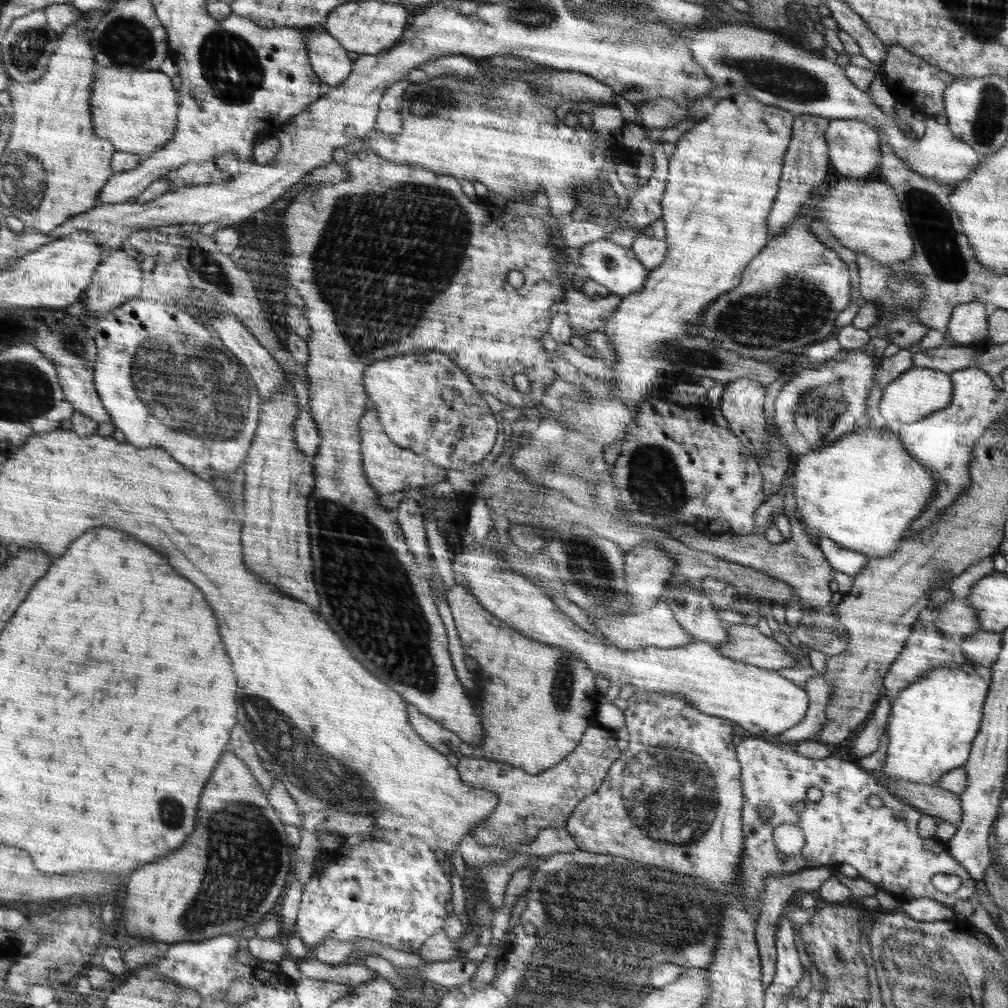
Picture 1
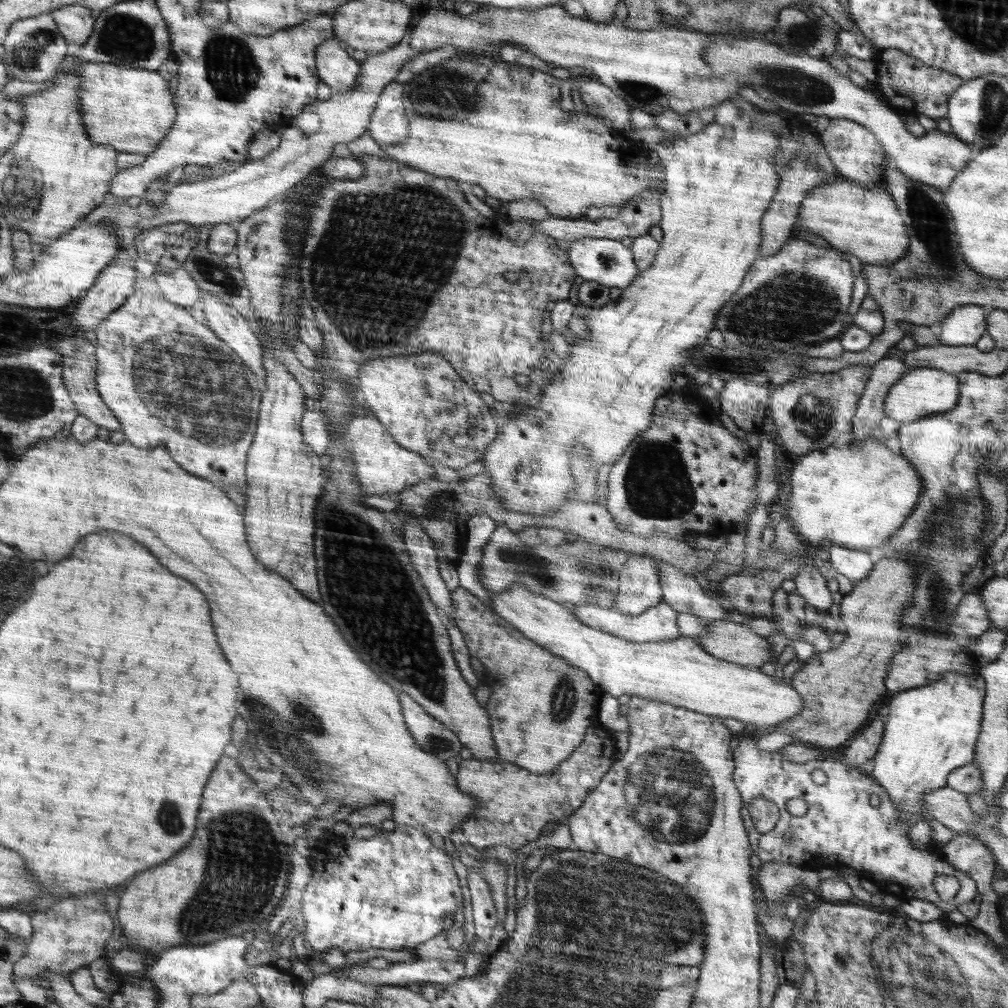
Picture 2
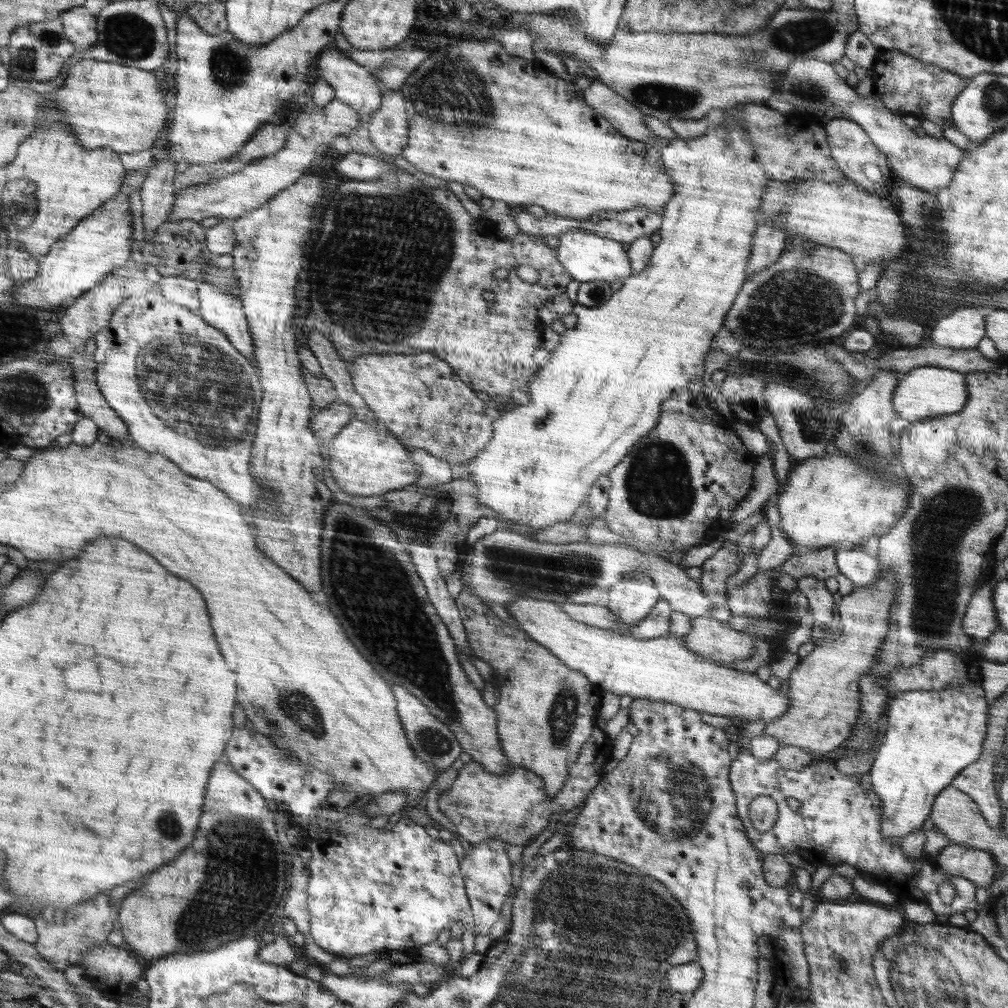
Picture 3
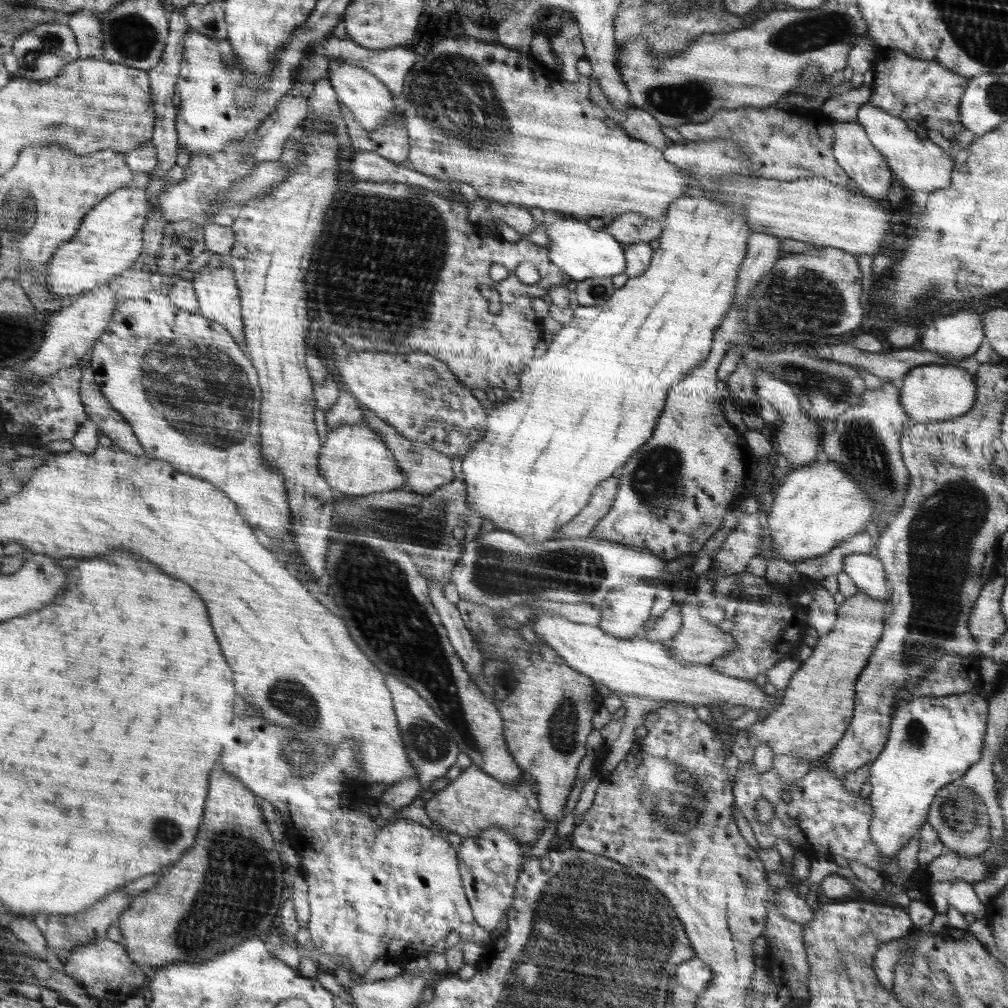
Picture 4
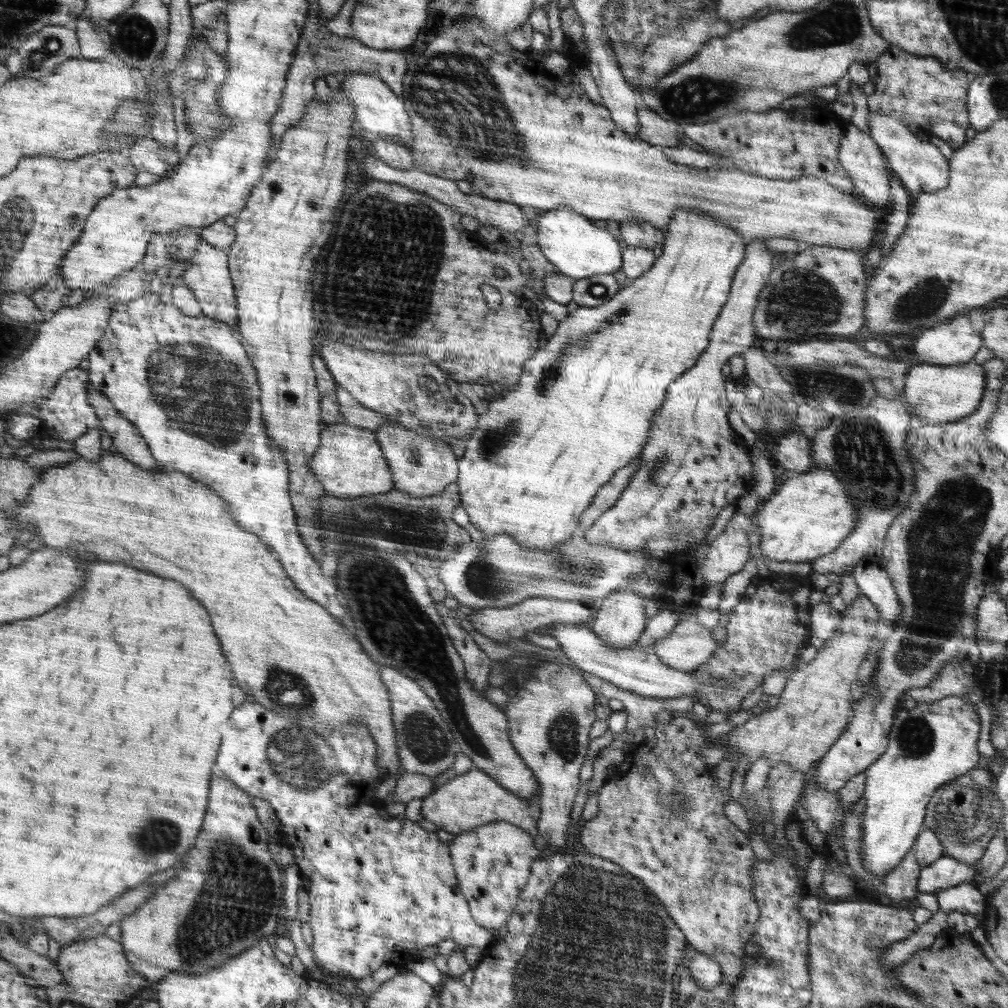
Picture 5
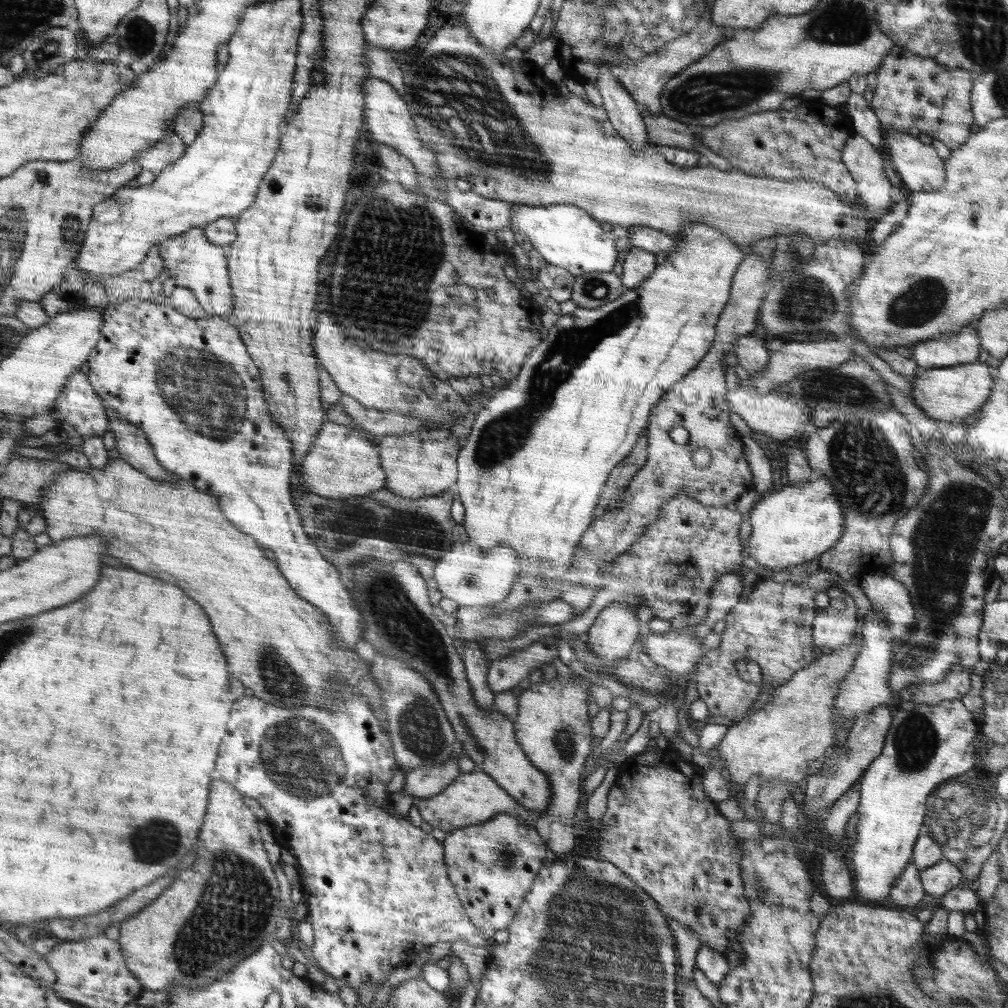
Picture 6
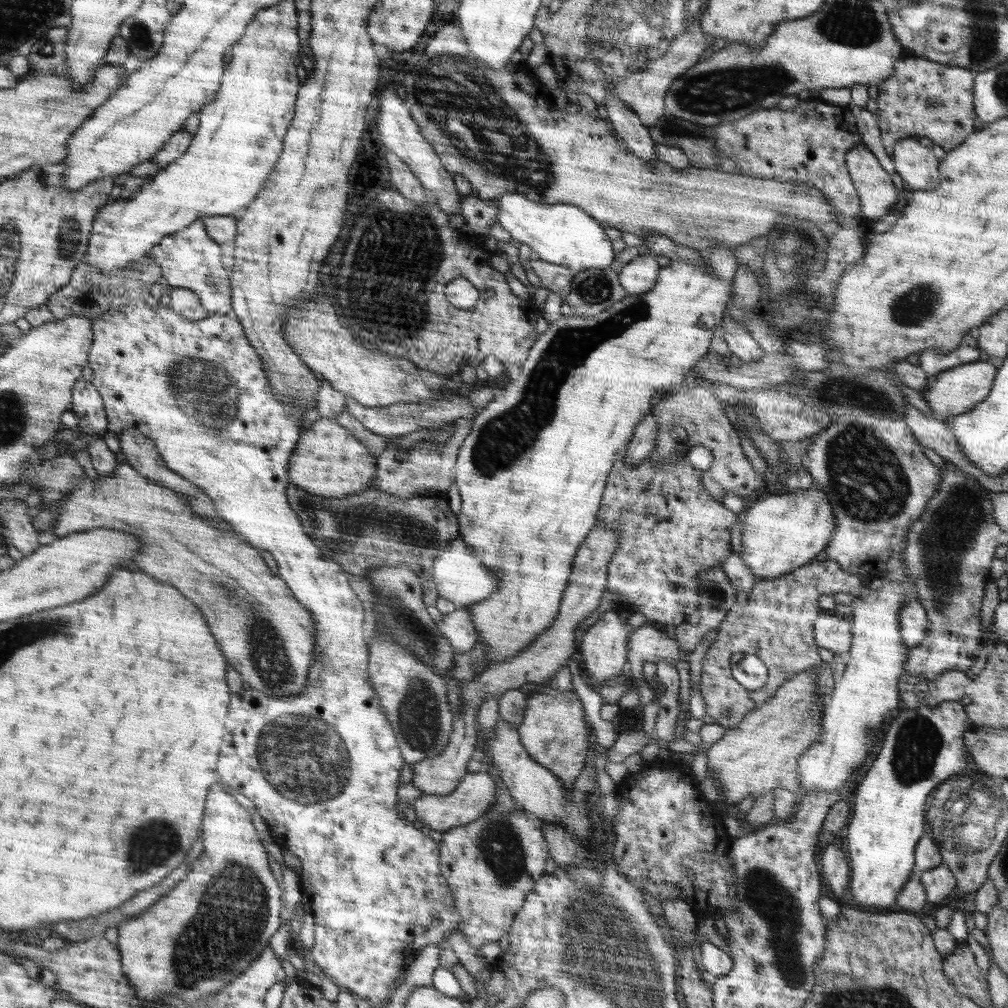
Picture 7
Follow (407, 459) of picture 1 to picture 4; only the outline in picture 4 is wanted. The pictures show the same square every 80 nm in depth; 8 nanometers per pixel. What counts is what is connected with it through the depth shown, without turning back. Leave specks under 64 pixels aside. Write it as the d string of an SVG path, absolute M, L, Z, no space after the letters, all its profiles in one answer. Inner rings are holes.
M362 423L342 425L328 431L319 454L319 469L332 488L348 497L395 491L403 488L407 480L382 437Z

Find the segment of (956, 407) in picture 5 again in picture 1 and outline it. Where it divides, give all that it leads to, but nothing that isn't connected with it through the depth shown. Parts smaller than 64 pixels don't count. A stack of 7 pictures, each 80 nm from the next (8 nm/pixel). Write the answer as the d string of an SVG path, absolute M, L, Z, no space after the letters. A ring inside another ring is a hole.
M910 367L883 388L879 402L880 414L895 426L916 422L934 411L946 408L953 395L952 379L948 373L928 367Z

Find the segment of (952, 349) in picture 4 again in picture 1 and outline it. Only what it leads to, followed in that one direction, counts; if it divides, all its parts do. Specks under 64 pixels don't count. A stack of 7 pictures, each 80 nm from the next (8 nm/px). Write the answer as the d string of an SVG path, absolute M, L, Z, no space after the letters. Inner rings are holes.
M980 301L959 304L948 323L948 334L962 346L978 343L988 334L986 305Z

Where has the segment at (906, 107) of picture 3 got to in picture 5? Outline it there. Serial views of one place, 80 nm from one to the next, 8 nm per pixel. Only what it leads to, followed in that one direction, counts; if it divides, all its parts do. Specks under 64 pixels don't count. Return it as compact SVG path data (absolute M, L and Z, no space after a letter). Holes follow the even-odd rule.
M893 45L877 56L875 62L878 70L878 79L874 82L876 90L867 97L872 113L924 130L942 139L954 150L966 144L966 131L971 128L966 109L970 75L960 70L947 70L932 57L916 56Z

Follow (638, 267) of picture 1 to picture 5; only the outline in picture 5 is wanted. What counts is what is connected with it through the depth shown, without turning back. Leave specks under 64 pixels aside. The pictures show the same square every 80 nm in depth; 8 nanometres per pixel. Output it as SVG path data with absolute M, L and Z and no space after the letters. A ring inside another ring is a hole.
M560 207L554 210L526 210L529 215L529 224L536 216L536 244L545 256L562 273L575 280L587 278L592 275L608 275L620 270L623 252L618 240L610 234L609 230L596 228L592 219L586 217L570 207Z

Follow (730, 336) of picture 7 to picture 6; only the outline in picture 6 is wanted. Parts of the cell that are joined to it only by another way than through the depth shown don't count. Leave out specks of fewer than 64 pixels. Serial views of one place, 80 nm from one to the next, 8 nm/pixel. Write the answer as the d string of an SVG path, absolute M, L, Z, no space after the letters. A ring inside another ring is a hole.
M761 336L742 337L734 343L734 351L739 360L739 366L748 374L757 374L768 364L772 348L765 345Z

